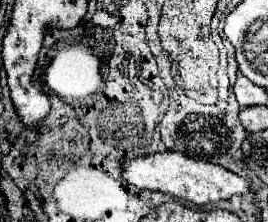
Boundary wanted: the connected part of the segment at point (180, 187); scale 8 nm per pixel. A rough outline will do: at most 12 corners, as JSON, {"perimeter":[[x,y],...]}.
{"perimeter":[[178,151],[122,161],[138,189],[194,205],[244,195],[248,179]]}

